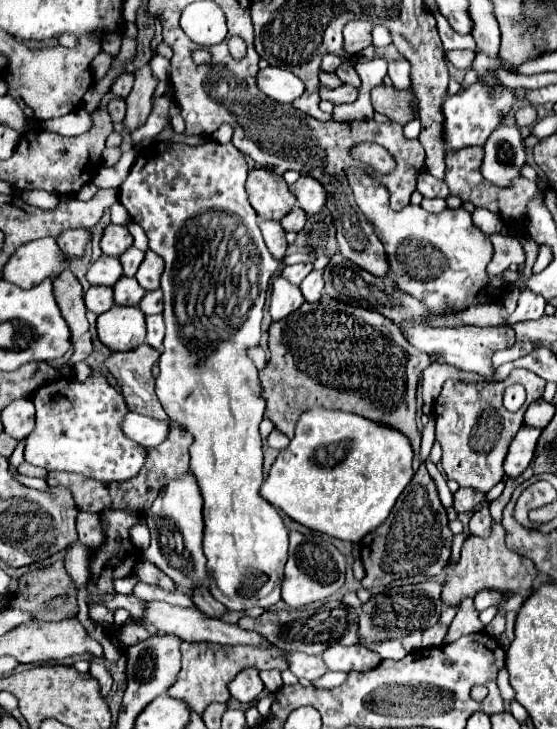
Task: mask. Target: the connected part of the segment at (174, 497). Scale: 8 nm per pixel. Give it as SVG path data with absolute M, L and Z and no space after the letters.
M191 471L171 479L153 501L145 519L151 531L151 545L143 553L147 561L157 565L165 575L169 575L181 591L191 595L193 587L199 587L207 581L205 571L205 555L201 551L201 535L203 535L203 499L197 487L197 479Z

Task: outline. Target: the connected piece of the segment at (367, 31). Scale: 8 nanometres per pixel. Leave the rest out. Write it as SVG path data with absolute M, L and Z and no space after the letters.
M349 21L343 29L343 49L347 55L357 55L365 47L371 45L371 29L369 21Z

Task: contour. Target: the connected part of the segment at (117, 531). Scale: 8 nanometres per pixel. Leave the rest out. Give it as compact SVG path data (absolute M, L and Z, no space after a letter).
M105 509L99 513L101 521L107 523L107 527L103 527L103 543L99 549L95 547L87 547L89 549L89 583L85 585L87 589L87 605L99 605L101 597L107 593L115 593L113 589L113 581L115 579L123 579L133 575L135 565L141 561L141 551L131 543L129 537L129 529L137 523L143 523L143 515L133 515L131 511L125 509Z

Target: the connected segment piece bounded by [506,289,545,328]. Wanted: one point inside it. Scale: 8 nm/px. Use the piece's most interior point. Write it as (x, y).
(530, 305)

